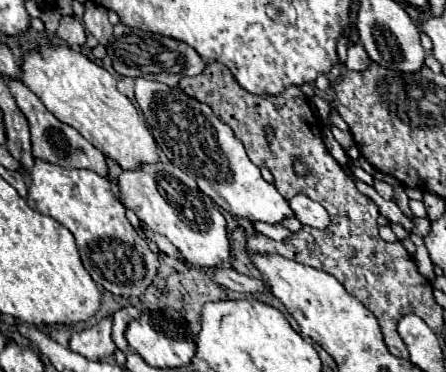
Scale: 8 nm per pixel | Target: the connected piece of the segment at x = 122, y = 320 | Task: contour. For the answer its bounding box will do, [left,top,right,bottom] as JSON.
[111,307,141,353]

